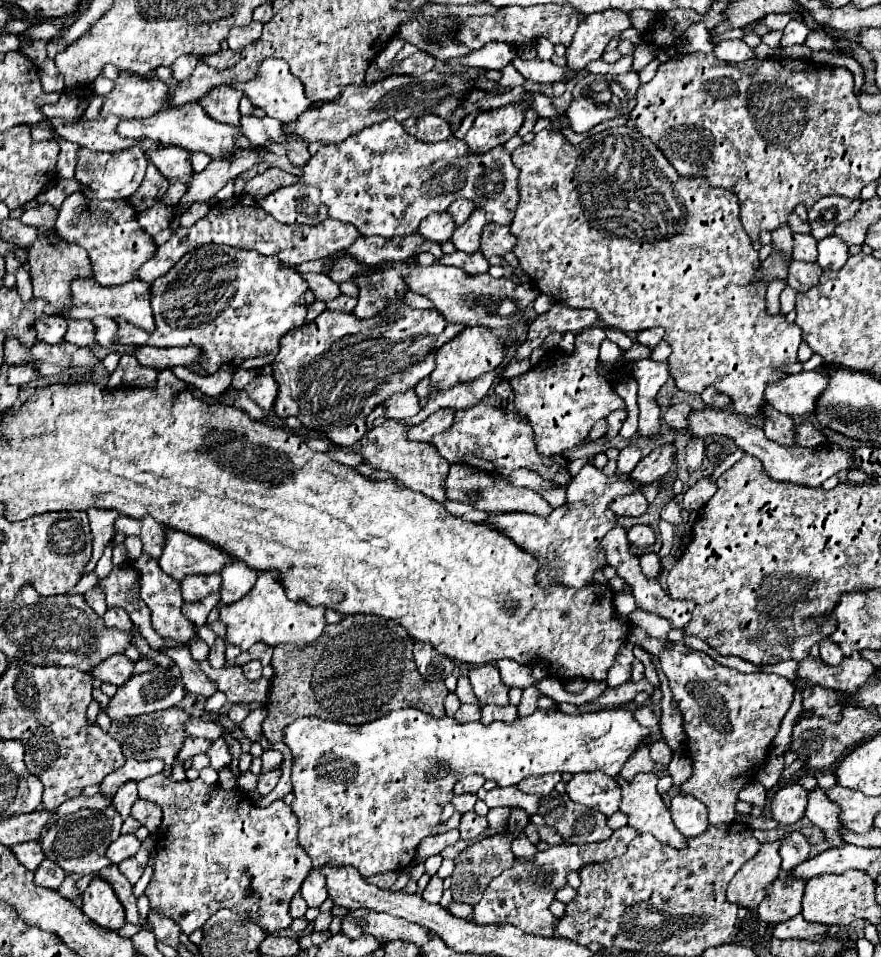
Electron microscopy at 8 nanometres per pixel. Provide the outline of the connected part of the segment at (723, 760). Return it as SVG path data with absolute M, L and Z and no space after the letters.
M640 609L628 615L632 625L642 627L650 637L668 643L658 659L660 669L666 675L672 699L684 717L686 751L692 759L692 775L680 785L680 795L692 795L700 799L708 809L708 823L730 823L736 817L738 793L754 779L754 773L766 763L772 739L792 705L794 685L780 675L772 673L740 673L716 663L710 655L688 649L680 653L674 643L668 641L670 621L658 615L644 613Z

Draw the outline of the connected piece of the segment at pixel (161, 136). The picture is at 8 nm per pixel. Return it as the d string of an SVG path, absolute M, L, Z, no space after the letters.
M186 103L180 107L170 107L168 111L156 113L146 119L130 119L130 121L122 119L118 125L118 133L122 137L148 137L154 141L162 141L164 145L182 147L192 153L202 151L210 159L214 159L214 157L220 157L222 153L230 153L230 149L240 149L236 141L240 139L242 129L238 129L238 125L224 125L210 119L198 103Z

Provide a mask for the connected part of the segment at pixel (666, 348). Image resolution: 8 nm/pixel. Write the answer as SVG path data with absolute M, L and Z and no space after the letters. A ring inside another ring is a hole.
M662 340L658 345L652 348L650 359L653 361L666 361L670 356L672 350L670 345Z

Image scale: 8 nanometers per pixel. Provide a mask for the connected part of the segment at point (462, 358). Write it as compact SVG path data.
M466 327L458 337L436 351L436 369L430 373L430 399L442 391L452 389L456 383L474 381L480 375L494 371L504 361L504 345L504 339L486 327Z

